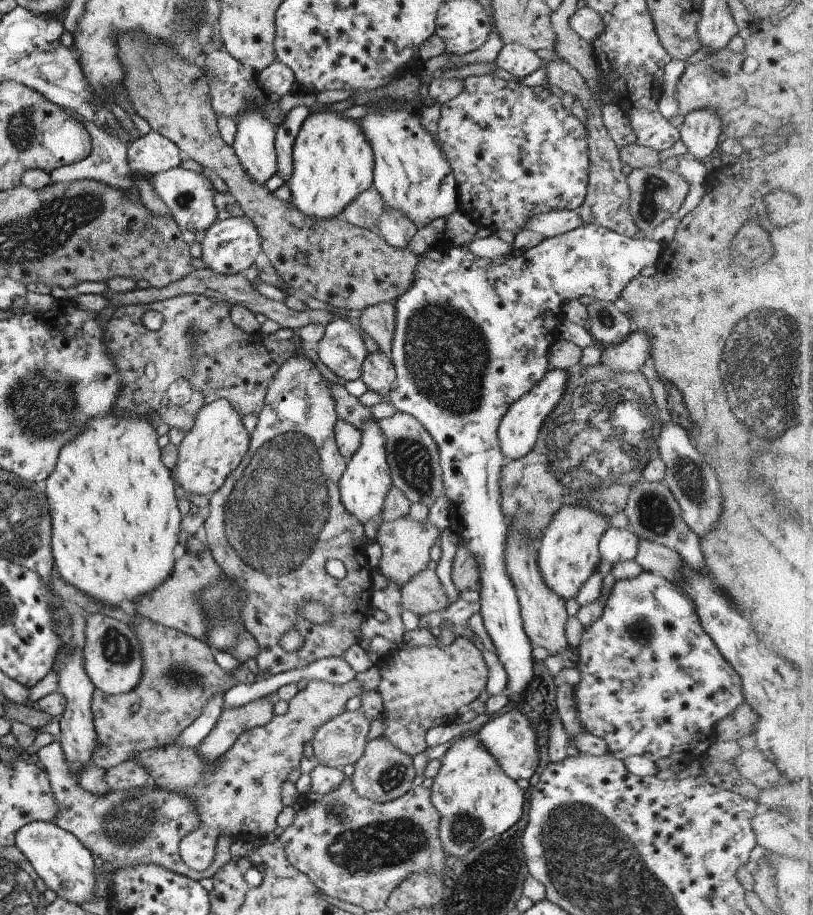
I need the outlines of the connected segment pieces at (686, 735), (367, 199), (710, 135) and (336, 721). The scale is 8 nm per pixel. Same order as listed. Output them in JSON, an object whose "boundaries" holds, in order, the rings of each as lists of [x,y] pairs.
{"boundaries":[[[[641,571],[637,576],[628,579],[616,580],[610,588],[601,614],[597,620],[582,628],[579,644],[576,648],[578,659],[576,667],[580,672],[580,680],[574,686],[574,706],[577,708],[578,722],[583,730],[605,742],[606,750],[615,758],[623,760],[630,756],[648,757],[655,762],[663,756],[669,758],[687,758],[693,760],[695,756],[703,757],[708,746],[717,738],[714,736],[714,727],[721,719],[732,714],[738,705],[744,702],[742,684],[739,675],[729,666],[721,656],[715,644],[700,625],[696,613],[696,606],[689,595],[677,584],[665,580],[661,575],[655,576],[650,571]]],[[[365,189],[341,209],[339,218],[343,218],[343,221],[353,226],[377,233],[378,221],[384,214],[384,206],[382,198],[375,189]]],[[[712,108],[689,111],[678,127],[679,141],[687,147],[687,151],[684,148],[684,153],[697,161],[709,163],[709,154],[717,146],[721,127],[720,116]]],[[[359,709],[345,710],[325,721],[314,732],[310,742],[315,763],[338,769],[345,764],[352,765],[364,753],[371,721]]]]}

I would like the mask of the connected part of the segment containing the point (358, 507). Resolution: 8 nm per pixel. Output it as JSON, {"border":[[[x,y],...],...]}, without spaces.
{"border":[[[372,416],[359,426],[360,443],[357,450],[346,461],[343,474],[338,478],[337,488],[341,504],[347,512],[356,516],[360,523],[374,519],[379,522],[380,512],[386,492],[392,486],[390,470],[386,461],[385,437]]]}

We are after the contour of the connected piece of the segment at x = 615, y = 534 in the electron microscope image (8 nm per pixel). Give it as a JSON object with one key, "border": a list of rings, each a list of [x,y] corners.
{"border":[[[609,527],[598,542],[600,558],[609,562],[611,566],[616,562],[633,559],[639,541],[629,530]]]}

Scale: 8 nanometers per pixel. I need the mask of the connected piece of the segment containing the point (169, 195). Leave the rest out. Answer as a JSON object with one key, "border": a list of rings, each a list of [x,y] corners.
{"border":[[[175,167],[151,176],[151,182],[157,196],[165,203],[171,212],[171,219],[178,227],[195,233],[196,230],[205,230],[217,219],[213,202],[215,190],[211,181],[202,173]]]}

